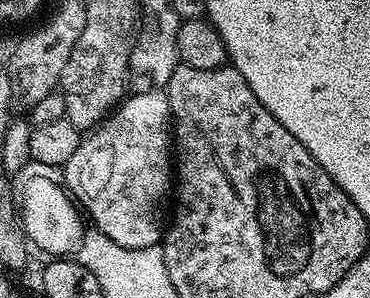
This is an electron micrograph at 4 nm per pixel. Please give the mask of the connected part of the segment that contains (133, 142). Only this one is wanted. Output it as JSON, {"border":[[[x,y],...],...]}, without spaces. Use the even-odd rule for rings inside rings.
{"border":[[[133,92],[103,124],[91,130],[91,132],[81,140],[78,151],[74,151],[74,155],[70,155],[70,159],[62,167],[62,173],[64,173],[64,177],[62,176],[64,188],[68,190],[72,200],[75,201],[77,206],[86,214],[87,220],[99,229],[102,235],[109,236],[114,243],[118,243],[122,247],[130,247],[131,249],[160,245],[166,228],[166,209],[164,213],[164,204],[166,204],[167,201],[169,204],[170,190],[174,185],[174,126],[172,124],[172,112],[168,106],[167,92]]]}

